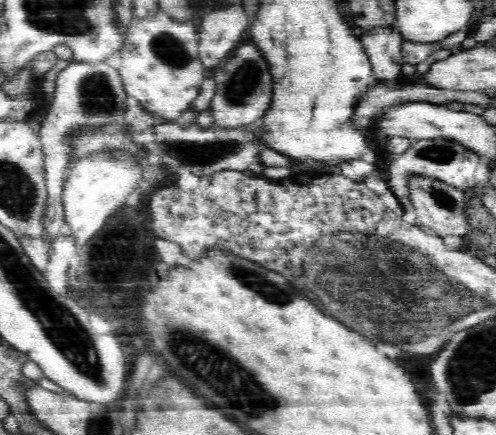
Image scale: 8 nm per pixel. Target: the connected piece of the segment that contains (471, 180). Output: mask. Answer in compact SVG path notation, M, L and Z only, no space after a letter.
M416 140L406 152L395 159L390 167L387 184L390 191L397 197L403 210L411 210L413 205L410 200L410 178L430 178L447 183L447 186L458 187L466 191L476 186L476 169L480 164L478 154L460 147L451 140Z

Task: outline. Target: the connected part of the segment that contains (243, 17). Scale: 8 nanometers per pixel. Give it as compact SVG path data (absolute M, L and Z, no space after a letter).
M218 6L202 18L198 28L198 52L206 69L220 66L249 30L251 17L242 6Z

